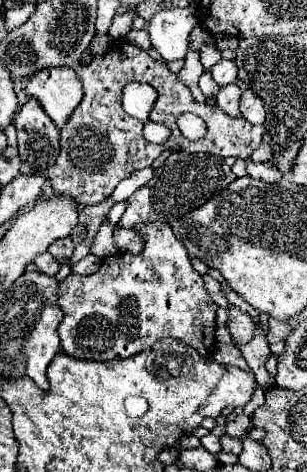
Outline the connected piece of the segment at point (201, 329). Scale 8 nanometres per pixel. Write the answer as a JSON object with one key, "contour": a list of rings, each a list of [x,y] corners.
{"contour":[[[163,222],[135,226],[135,230],[143,232],[147,238],[147,244],[141,254],[119,254],[105,258],[95,274],[69,274],[65,280],[59,282],[57,296],[59,308],[63,310],[63,320],[59,324],[61,350],[77,360],[115,360],[139,354],[141,350],[151,348],[159,338],[171,336],[193,346],[201,356],[211,356],[215,346],[213,332],[217,304],[207,294],[201,274],[191,268],[187,250],[175,238],[171,228]]]}

